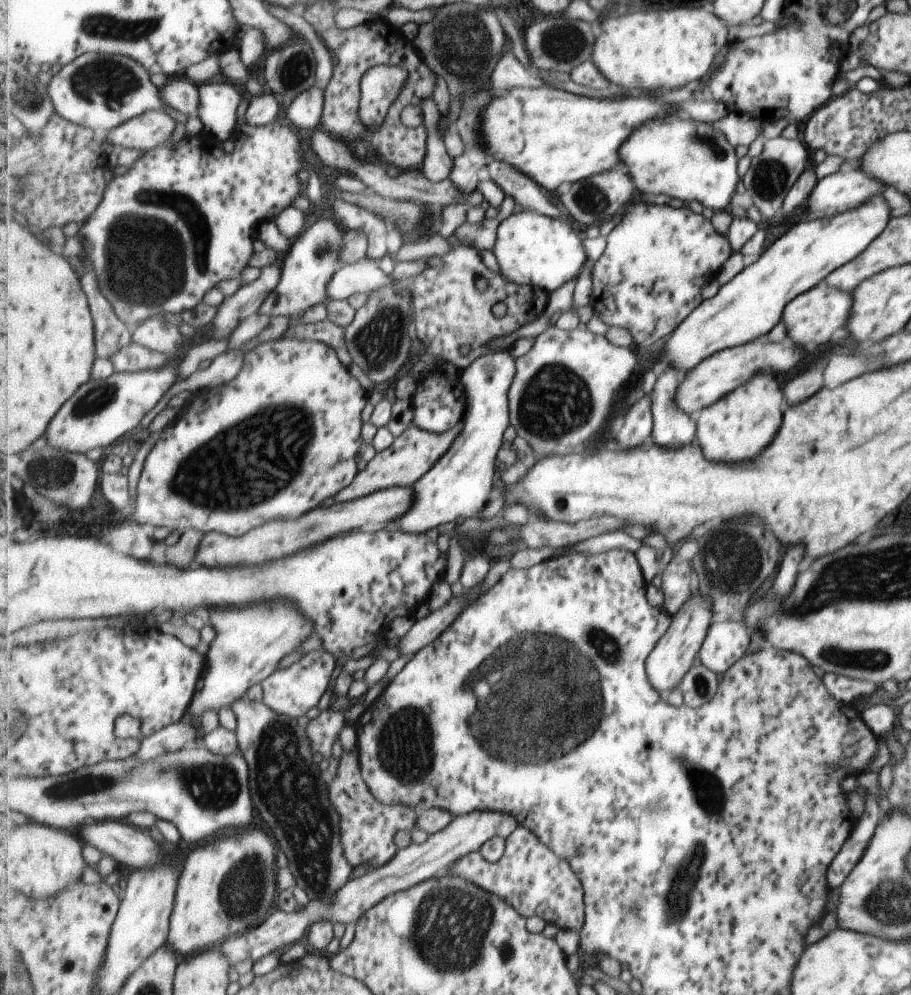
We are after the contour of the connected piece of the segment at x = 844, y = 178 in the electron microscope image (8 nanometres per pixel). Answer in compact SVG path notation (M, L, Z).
M859 169L827 175L816 181L804 202L808 220L832 217L857 208L873 195L881 195L884 187Z

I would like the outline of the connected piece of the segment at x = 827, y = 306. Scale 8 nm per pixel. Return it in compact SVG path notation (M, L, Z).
M822 283L821 286L810 288L797 298L791 299L782 308L780 320L784 326L786 340L807 351L825 344L829 340L831 332L837 328L845 328L846 320L850 316L850 308L853 306L853 297L850 294Z

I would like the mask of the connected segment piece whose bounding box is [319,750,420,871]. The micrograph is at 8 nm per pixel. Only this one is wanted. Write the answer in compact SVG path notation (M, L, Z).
M343 750L336 777L331 776L327 768L319 772L319 777L325 780L329 798L340 814L343 852L347 862L353 867L368 866L369 871L385 867L398 854L399 848L395 844L397 832L413 827L411 823L416 822L420 815L418 810L407 805L389 806L379 802L363 778L359 751Z

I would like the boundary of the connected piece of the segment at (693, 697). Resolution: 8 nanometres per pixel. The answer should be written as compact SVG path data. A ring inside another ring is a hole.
M695 664L683 675L677 688L682 694L682 704L696 709L709 702L717 688L715 673L703 665Z

